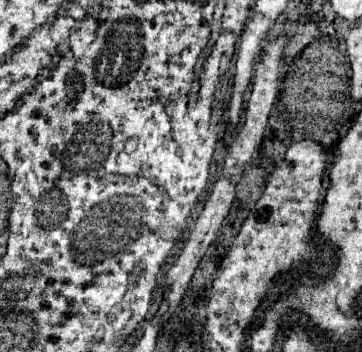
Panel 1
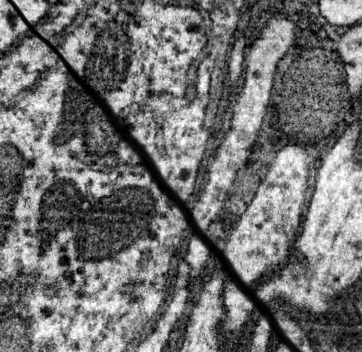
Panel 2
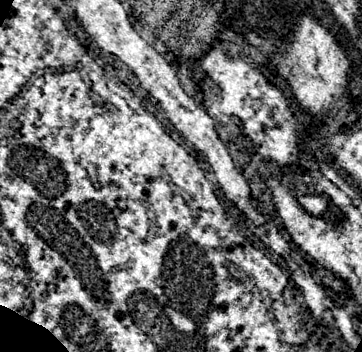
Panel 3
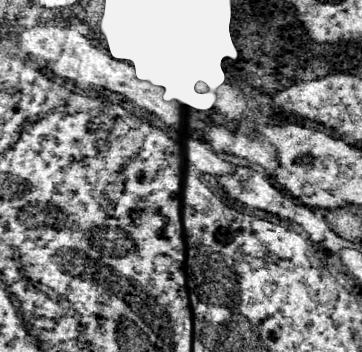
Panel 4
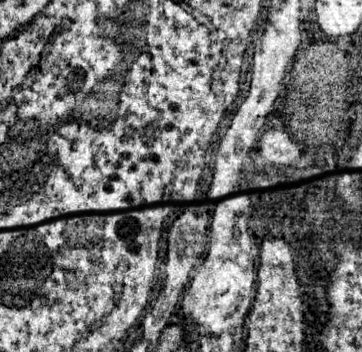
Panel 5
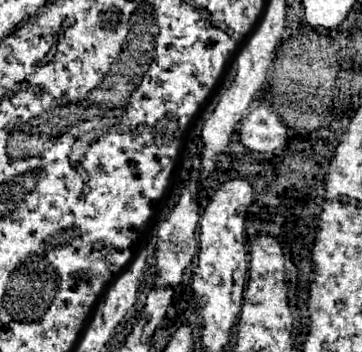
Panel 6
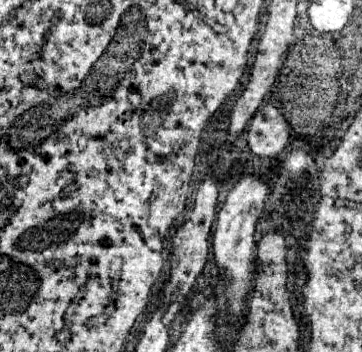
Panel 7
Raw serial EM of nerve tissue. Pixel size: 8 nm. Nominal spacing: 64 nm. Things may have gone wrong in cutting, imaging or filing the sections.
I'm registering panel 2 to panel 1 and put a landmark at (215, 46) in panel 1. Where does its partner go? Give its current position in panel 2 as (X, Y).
(206, 52)

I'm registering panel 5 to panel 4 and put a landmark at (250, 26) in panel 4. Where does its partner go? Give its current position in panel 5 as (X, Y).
(344, 219)

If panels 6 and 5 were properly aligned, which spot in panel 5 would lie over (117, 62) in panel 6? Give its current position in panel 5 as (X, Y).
(108, 63)

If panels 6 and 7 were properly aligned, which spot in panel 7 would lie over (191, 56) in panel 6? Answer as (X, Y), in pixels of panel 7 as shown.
(178, 49)

